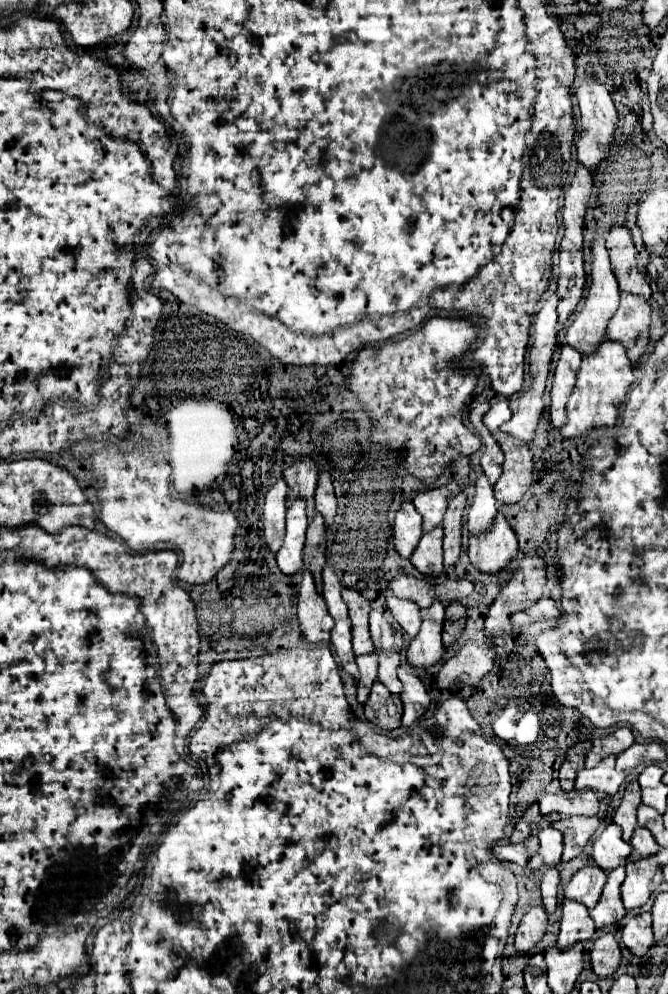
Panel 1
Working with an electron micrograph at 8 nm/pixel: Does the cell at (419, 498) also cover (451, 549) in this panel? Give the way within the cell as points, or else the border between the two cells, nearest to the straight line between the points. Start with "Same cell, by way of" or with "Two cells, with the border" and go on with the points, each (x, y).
Two cells, with the border (441, 526), (449, 502), (454, 497), (456, 497), (456, 495), (459, 495), (461, 493), (461, 490)

